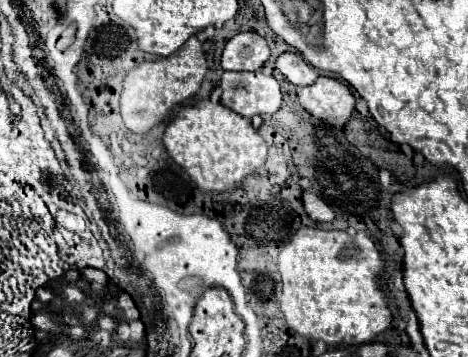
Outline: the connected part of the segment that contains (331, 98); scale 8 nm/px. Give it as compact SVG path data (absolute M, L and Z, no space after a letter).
M319 76L317 82L313 82L313 86L299 86L297 96L301 106L309 114L337 128L343 128L347 124L355 108L351 88L333 76Z

